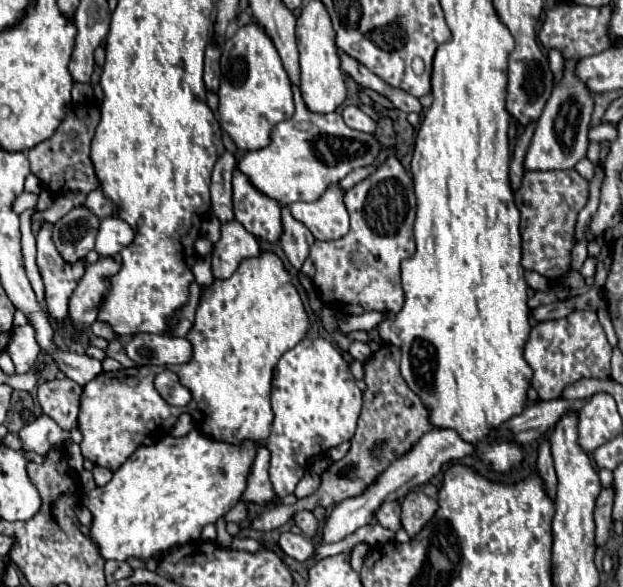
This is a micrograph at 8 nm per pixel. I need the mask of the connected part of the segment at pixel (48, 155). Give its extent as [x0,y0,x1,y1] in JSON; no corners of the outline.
[27,102,99,196]

